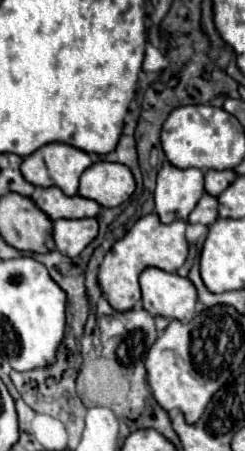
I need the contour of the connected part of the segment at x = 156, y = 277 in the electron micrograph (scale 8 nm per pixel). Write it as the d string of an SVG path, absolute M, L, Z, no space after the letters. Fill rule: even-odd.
M145 269L139 277L143 293L143 309L147 313L161 315L165 319L179 319L189 323L195 317L197 291L189 279L161 269Z

